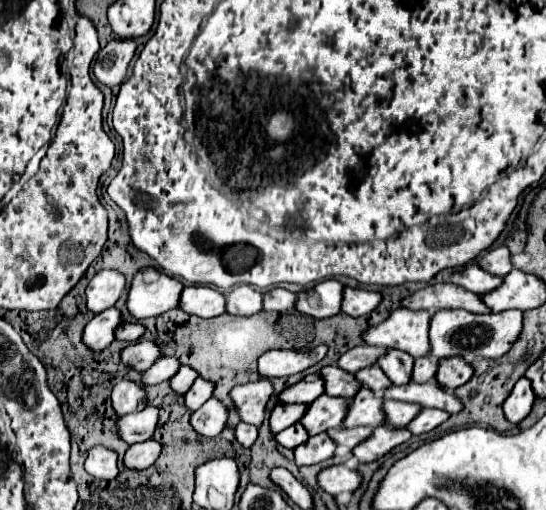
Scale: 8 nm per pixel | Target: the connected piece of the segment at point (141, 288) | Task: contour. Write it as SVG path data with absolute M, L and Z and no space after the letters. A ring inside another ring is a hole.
M156 268L138 270L132 278L132 286L126 298L128 312L140 320L150 316L160 316L178 306L182 284ZM144 270L150 270L150 276L144 276Z

